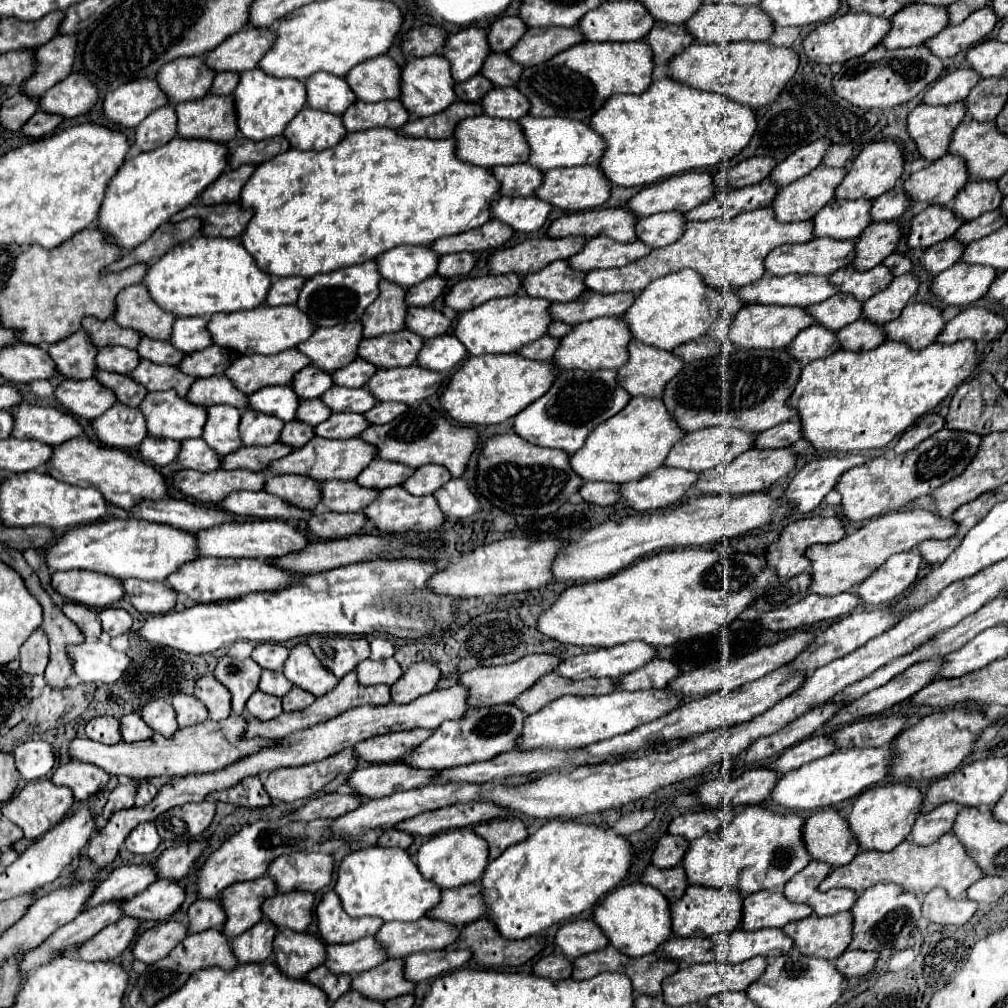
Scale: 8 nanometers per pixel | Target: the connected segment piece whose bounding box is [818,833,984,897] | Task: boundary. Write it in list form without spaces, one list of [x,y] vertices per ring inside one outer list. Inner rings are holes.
[[[946,833],[936,843],[926,845],[926,847],[916,845],[912,841],[904,841],[890,853],[862,849],[852,863],[834,869],[822,881],[818,889],[826,892],[832,888],[846,887],[846,889],[860,893],[876,883],[898,883],[906,891],[912,891],[916,895],[926,895],[930,889],[942,887],[948,891],[950,897],[960,897],[980,877],[984,877],[982,869],[978,867],[978,863],[974,863],[966,855],[966,849],[962,849],[962,843],[958,841],[958,837],[954,837],[954,833]],[[841,876],[842,879],[840,879]]]

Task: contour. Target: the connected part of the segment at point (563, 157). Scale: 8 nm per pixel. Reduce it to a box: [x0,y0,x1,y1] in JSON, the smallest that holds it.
[520,115,606,171]

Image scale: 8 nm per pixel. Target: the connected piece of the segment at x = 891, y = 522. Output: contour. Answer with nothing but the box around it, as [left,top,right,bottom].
[806,509,956,597]

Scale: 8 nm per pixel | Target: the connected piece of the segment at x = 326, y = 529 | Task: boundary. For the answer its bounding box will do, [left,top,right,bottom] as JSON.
[308,511,366,539]

